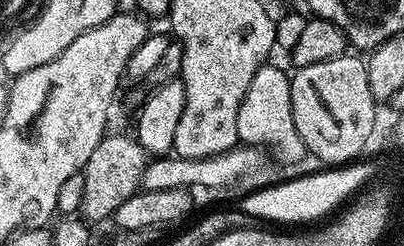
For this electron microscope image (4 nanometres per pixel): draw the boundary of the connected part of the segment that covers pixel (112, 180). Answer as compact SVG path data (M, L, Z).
M113 133L103 135L100 145L96 145L92 157L88 157L86 166L81 170L84 177L81 218L94 224L101 219L109 220L114 216L116 209L120 209L120 205L124 205L124 201L128 201L128 197L135 195L142 187L142 174L147 162L148 154L134 137L129 134L128 136L113 135Z

